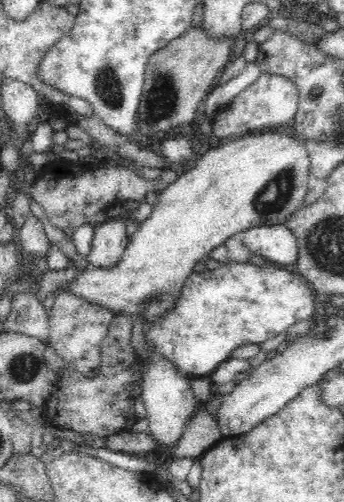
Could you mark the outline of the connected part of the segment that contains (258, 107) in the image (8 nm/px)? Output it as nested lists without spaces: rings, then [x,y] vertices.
[[[262,72],[258,76],[258,80],[254,80],[250,86],[246,86],[238,95],[230,102],[230,105],[222,108],[216,114],[216,118],[212,120],[212,134],[222,142],[228,139],[237,139],[250,133],[271,131],[292,124],[299,108],[300,97],[297,86],[285,76],[277,74]]]

